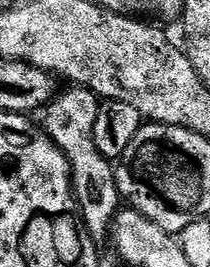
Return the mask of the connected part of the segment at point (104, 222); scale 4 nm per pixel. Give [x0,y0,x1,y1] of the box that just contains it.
[44,87,120,243]

